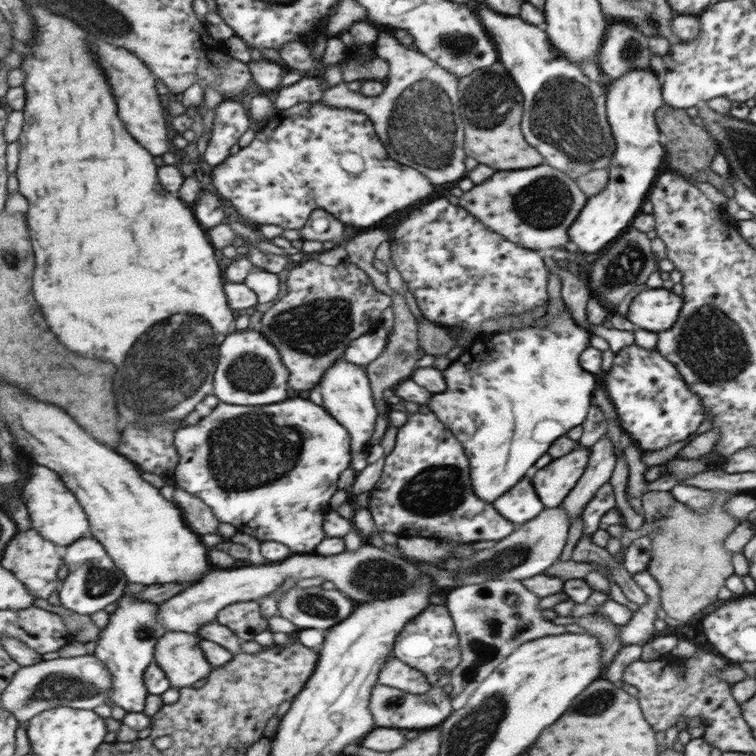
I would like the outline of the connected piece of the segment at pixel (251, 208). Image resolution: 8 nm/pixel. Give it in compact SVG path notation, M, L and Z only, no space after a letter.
M319 101L303 102L289 109L274 110L249 145L237 149L212 169L211 184L221 200L229 202L245 222L256 228L262 224L275 224L283 230L299 230L313 208L323 208L333 214L333 218L349 226L377 227L389 214L427 198L433 190L429 180L417 170L389 162L387 154L391 158L391 146L387 146L383 138L379 140L373 132L371 119L365 113L349 108L332 108Z

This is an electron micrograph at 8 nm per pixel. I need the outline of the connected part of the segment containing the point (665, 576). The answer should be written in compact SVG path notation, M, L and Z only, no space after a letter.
M669 491L668 492L647 492L647 493L643 494L640 497L641 506L642 506L643 525L641 526L641 528L639 528L639 530L628 530L625 527L625 530L623 530L623 532L621 532L621 538L619 538L621 549L622 549L622 551L621 551L622 556L620 558L612 557L614 562L623 564L622 557L624 556L625 551L627 551L627 547L630 545L631 541L636 539L636 538L639 538L643 535L649 535L649 537L651 537L651 552L650 552L649 562L647 563L647 566L646 566L645 569L657 581L657 585L659 586L659 595L658 596L659 596L659 599L660 599L660 605L661 605L661 608L664 610L666 616L674 618L675 620L678 620L682 624L685 623L685 622L691 622L691 618L699 618L699 614L711 614L711 610L715 610L715 606L723 606L723 590L727 590L727 588L726 588L726 578L727 578L727 576L731 576L731 574L733 574L733 568L731 568L731 552L729 552L729 550L725 550L725 548L723 548L723 540L725 540L725 537L727 537L727 535L729 535L729 533L731 533L731 531L733 531L733 529L736 528L736 526L739 524L739 520L732 518L730 515L727 515L725 512L722 512L723 503L725 503L725 501L727 501L727 499L729 499L729 497L731 497L733 495L733 493L723 492L723 491L710 491L710 492L714 492L713 504L711 504L711 506L709 506L709 510L706 510L706 512L704 514L701 514L701 515L696 514L694 512L694 510L691 510L691 508L687 508L687 506L685 506L685 504L683 504L681 502L677 502L677 500L674 499L674 497L670 494Z

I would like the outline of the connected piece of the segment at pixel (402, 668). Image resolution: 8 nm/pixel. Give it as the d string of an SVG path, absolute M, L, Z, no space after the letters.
M391 657L391 660L387 660L382 666L377 682L414 695L423 694L431 687L423 672L407 666L395 657Z

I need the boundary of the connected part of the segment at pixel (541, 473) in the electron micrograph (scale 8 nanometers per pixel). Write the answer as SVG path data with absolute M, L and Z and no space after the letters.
M575 446L570 454L555 458L547 466L537 470L531 478L531 486L539 490L539 498L547 508L560 506L564 496L573 489L586 468L590 450Z

